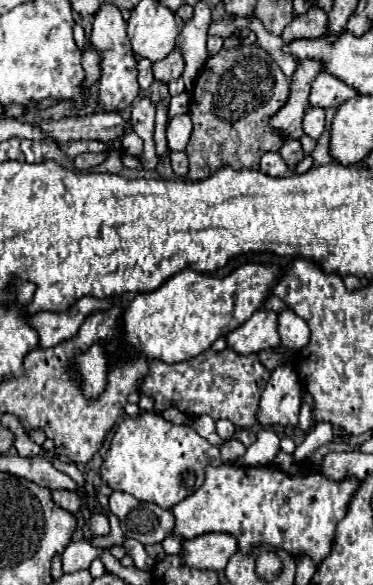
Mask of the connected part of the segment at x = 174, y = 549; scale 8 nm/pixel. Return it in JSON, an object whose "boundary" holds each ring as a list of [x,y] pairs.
{"boundary":[[[170,535],[162,541],[162,547],[168,555],[182,555],[184,553],[184,545],[182,545],[182,539],[176,537],[176,535]]]}

